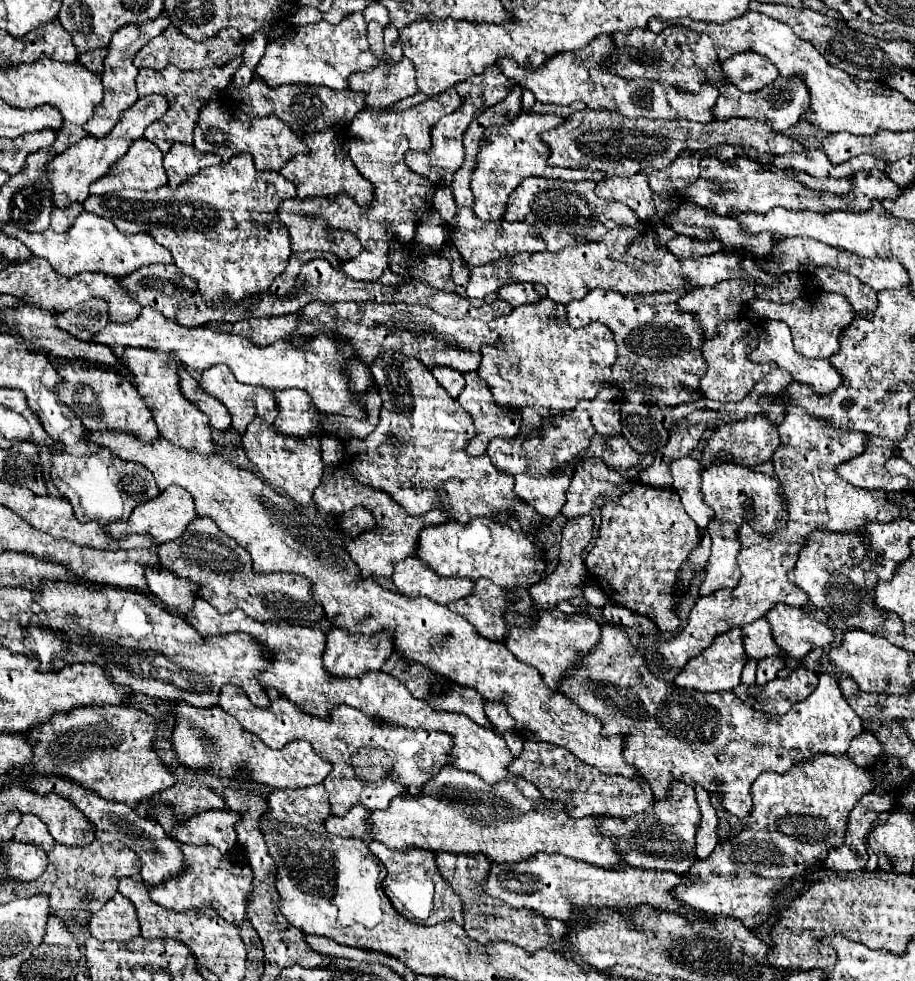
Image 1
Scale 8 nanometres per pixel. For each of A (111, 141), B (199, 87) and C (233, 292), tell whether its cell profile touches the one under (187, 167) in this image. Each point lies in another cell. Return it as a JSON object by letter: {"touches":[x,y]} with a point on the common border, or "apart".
{"A":"apart","B":{"touches":[178,142]},"C":{"touches":[193,176]}}

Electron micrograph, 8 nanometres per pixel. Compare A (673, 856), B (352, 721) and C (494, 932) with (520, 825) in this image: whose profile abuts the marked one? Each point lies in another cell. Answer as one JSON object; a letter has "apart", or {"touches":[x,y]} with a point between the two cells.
{"A":{"touches":[611,839]},"B":{"touches":[392,799]},"C":{"touches":[466,854]}}

